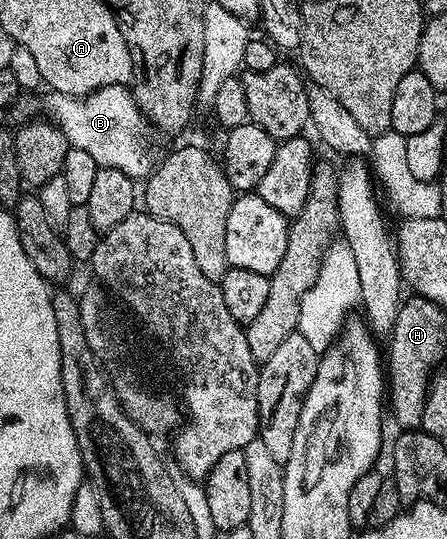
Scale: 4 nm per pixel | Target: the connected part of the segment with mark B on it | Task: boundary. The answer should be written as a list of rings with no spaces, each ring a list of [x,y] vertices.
[[[111,85],[84,97],[58,91],[49,91],[46,96],[44,114],[61,128],[70,147],[87,149],[87,153],[95,157],[98,167],[119,169],[119,173],[127,173],[134,181],[144,180],[152,172],[155,158],[149,144],[151,124],[137,107],[128,86]]]

